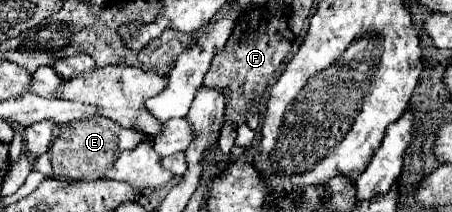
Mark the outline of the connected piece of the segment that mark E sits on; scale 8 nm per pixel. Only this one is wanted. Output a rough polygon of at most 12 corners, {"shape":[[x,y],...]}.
{"shape":[[107,117],[59,125],[33,163],[53,179],[97,179],[141,135]]}

